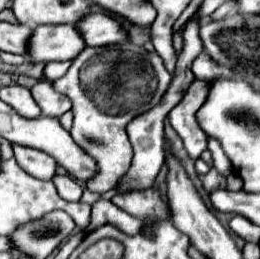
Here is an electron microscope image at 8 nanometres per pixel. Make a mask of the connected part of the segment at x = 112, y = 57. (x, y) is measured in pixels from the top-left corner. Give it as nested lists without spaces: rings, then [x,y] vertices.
[[[113,43],[109,47],[85,47],[69,71],[53,83],[59,93],[65,93],[73,101],[73,127],[71,137],[83,147],[99,167],[99,173],[85,185],[93,193],[105,193],[113,189],[131,165],[131,143],[125,133],[125,125],[159,103],[171,75],[157,53],[147,53],[143,47],[131,43]]]

